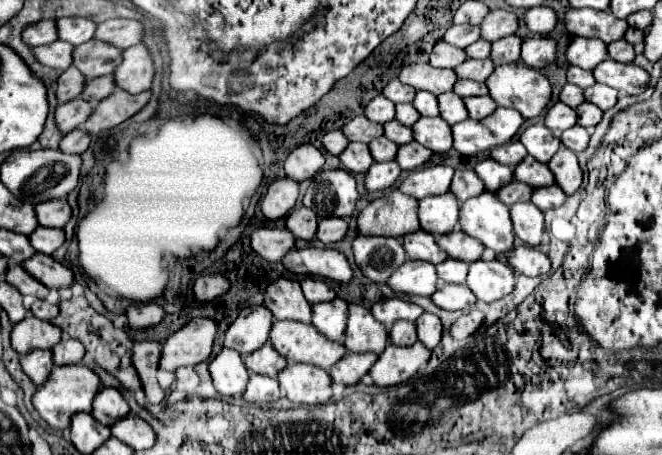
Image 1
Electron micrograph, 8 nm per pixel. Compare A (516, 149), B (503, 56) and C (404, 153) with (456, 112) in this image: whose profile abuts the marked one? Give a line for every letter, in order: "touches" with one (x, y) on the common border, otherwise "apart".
A: apart
B: apart
C: apart

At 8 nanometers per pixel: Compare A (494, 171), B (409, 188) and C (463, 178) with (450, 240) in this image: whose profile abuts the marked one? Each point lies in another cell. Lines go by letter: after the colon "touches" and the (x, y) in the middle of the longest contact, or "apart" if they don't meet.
A: apart
B: apart
C: apart

